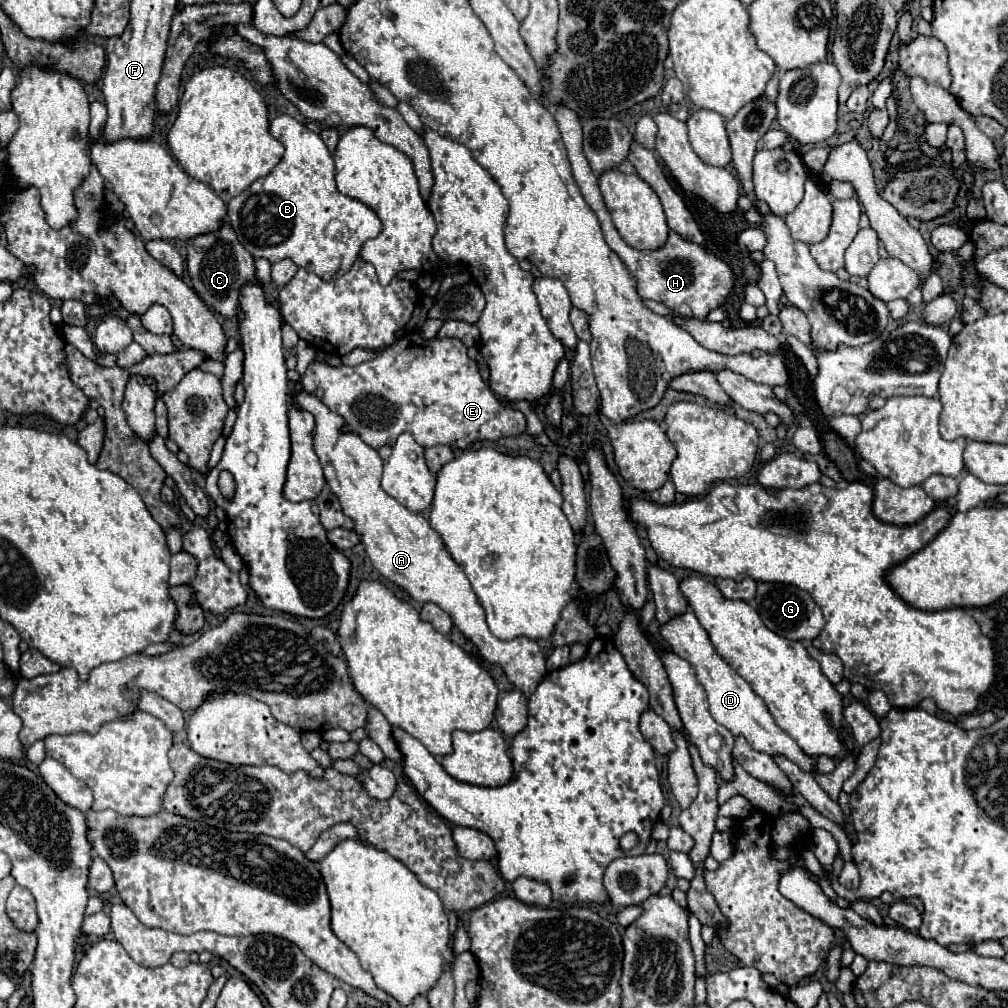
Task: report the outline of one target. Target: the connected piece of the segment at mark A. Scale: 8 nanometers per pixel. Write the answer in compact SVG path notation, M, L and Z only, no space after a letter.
M292 387L290 395L296 407L304 407L304 411L314 415L314 451L324 469L326 483L340 499L344 515L356 523L356 533L360 535L374 569L388 581L408 591L414 601L436 603L442 607L452 617L454 625L480 649L488 663L498 663L506 677L524 695L532 695L540 685L540 679L546 675L546 657L540 649L539 640L516 637L514 641L502 641L494 637L486 625L484 611L478 609L478 599L470 587L470 581L466 579L462 567L456 565L446 551L440 535L420 513L408 511L380 487L382 459L378 451L368 447L354 431L346 431L344 419L330 411L314 395L308 395L304 389L296 387Z

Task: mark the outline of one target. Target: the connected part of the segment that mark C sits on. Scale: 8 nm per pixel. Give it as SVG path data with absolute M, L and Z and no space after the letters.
M220 223L216 231L198 235L188 245L188 273L192 277L196 293L204 303L216 309L224 317L234 317L238 313L240 287L254 279L254 257L236 239L236 233L228 223Z

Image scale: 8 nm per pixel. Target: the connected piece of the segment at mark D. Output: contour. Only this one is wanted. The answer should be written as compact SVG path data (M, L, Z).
M686 611L682 615L672 617L668 623L664 623L660 627L660 635L662 639L668 643L668 647L672 649L672 653L676 653L678 657L686 659L694 671L696 677L700 681L700 685L706 689L708 703L710 703L710 713L712 717L724 725L726 729L730 729L734 735L744 735L746 741L756 749L756 751L764 751L768 755L786 755L790 761L794 761L800 769L804 771L814 771L816 761L812 757L808 757L798 745L796 741L786 735L774 721L774 717L770 715L770 711L766 709L764 701L752 691L752 687L716 653L716 649L710 643L710 637L706 633L706 629L698 623L696 615L692 611Z

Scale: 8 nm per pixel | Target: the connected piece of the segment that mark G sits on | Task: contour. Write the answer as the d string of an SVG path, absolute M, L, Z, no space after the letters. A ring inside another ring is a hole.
M758 583L756 597L750 605L758 611L760 619L764 621L764 625L770 631L774 631L776 635L782 635L786 639L792 639L792 641L802 641L802 639L812 641L824 629L824 617L822 617L820 607L814 603L814 599L806 591L802 591L794 585Z

